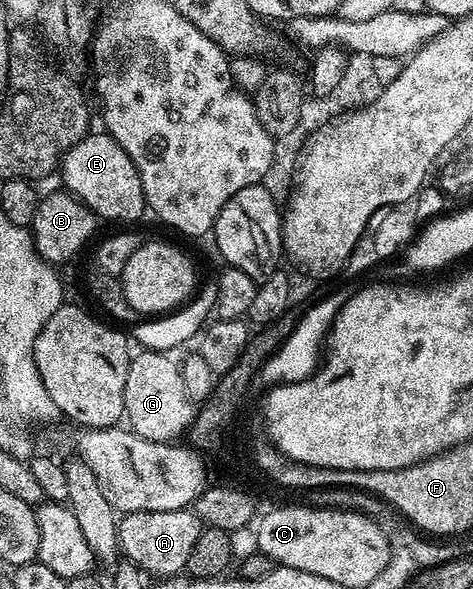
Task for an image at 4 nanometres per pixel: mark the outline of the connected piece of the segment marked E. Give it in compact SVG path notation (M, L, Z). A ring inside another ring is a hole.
M89 132L74 147L70 147L65 153L63 161L58 166L59 176L64 176L63 188L78 198L88 209L91 209L97 218L108 221L136 221L143 213L146 213L146 202L142 191L142 179L123 147L112 138L108 132Z

